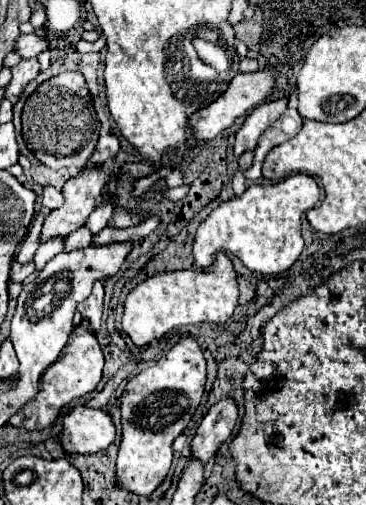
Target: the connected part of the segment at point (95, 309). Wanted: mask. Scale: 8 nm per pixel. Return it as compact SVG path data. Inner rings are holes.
M101 282L93 286L91 296L85 302L81 302L77 310L83 316L83 320L89 322L89 330L95 334L101 326L101 314L103 314L103 284Z

